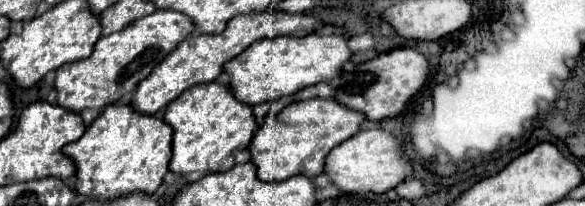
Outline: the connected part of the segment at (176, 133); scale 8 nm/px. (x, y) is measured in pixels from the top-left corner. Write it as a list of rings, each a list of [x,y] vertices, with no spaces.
[[[210,82],[200,84],[184,90],[182,96],[172,100],[164,110],[164,120],[172,126],[172,160],[170,170],[174,174],[190,174],[190,172],[202,172],[202,174],[214,174],[214,172],[226,172],[234,166],[234,152],[248,148],[250,140],[256,132],[256,122],[252,116],[252,108],[248,104],[238,102],[232,92],[222,82]]]

